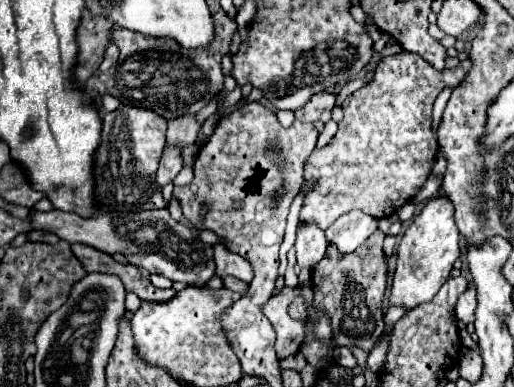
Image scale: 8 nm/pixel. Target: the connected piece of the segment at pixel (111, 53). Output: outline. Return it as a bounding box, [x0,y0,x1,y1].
[100,43,118,71]

